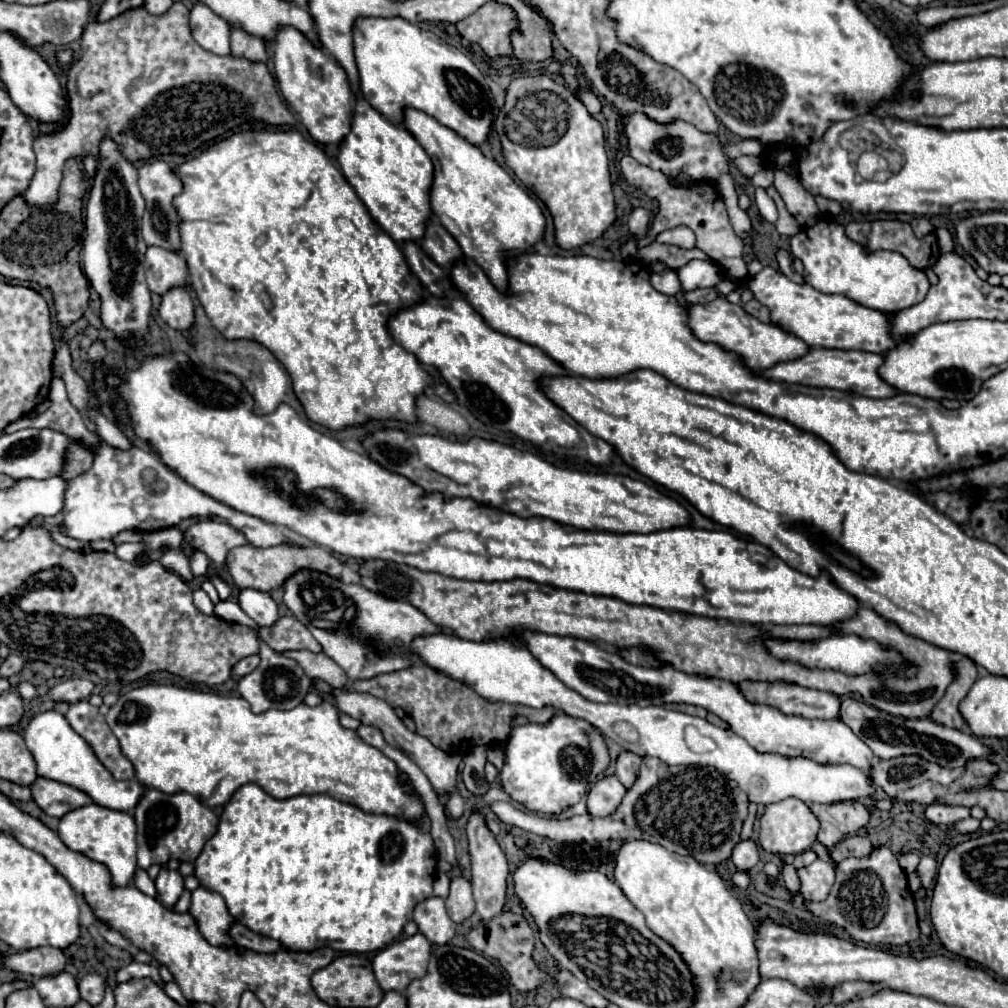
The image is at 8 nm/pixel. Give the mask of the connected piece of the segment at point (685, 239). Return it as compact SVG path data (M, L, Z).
M683 226L667 230L667 232L661 232L657 236L657 240L663 242L663 244L679 246L679 248L695 248L695 234L689 228L683 228Z

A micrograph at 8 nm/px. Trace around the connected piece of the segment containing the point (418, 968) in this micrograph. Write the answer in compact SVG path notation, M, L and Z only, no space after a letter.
M423 934L397 940L379 950L371 962L383 992L405 992L411 980L425 976L431 944Z

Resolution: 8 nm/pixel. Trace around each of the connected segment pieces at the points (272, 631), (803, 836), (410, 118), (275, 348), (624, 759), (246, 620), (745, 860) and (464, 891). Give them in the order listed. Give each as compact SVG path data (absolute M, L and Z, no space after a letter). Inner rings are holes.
M283 616L271 628L261 628L261 640L269 644L275 652L291 652L291 650L311 650L321 652L321 644L311 636L311 632L297 620Z
M785 798L781 802L769 804L759 822L761 822L761 826L759 826L761 848L765 852L777 854L777 856L787 856L787 854L795 856L795 854L809 850L809 846L817 840L817 832L819 832L819 820L813 816L813 812L807 808L807 804L797 798Z
M405 108L403 110L403 128L409 130L415 140L423 146L423 150L429 154L433 162L433 184L431 184L431 212L439 218L439 222L455 236L465 256L473 258L483 272L489 276L489 280L501 290L507 290L507 270L505 270L505 258L501 258L505 252L523 250L529 252L535 242L541 240L545 230L545 216L539 208L539 204L489 156L481 152L479 146L471 144L469 140L461 138L455 130L443 126L433 116L415 110Z
M247 130L233 134L207 150L203 154L185 160L177 166L173 166L175 174L179 176L183 190L173 198L173 206L179 216L179 234L181 234L181 252L185 254L187 268L189 268L189 280L195 288L195 294L205 308L207 316L211 318L213 326L229 340L233 338L253 338L255 342L263 344L267 350L273 352L273 356L285 366L293 380L293 390L303 404L309 420L331 428L341 430L345 426L363 424L367 418L395 418L403 422L415 422L415 396L425 390L425 386L431 382L429 374L421 368L417 358L409 352L405 352L399 344L393 342L393 338L387 332L387 318L391 316L391 310L397 312L397 308L407 308L415 300L421 298L423 286L419 284L419 278L407 268L407 262L403 260L403 252L399 246L387 236L369 216L363 202L357 198L355 190L349 186L341 170L325 156L325 152L311 140L307 140L297 130ZM261 290L267 290L273 298L273 308L267 310L261 304Z
M623 752L617 760L617 772L615 776L619 778L619 782L625 786L625 788L631 788L637 780L637 774L639 774L639 768L641 768L641 758L631 754L631 752Z
M225 600L225 602L219 602L217 606L215 606L215 616L219 616L219 618L223 618L223 620L227 620L227 622L237 622L237 624L245 624L245 626L251 626L251 628L255 628L255 630L259 630L259 626L239 608L239 604L237 602L233 602L233 600Z
M753 840L739 842L731 854L731 862L739 872L749 872L757 864L757 844Z
M455 876L451 880L451 894L445 902L447 902L447 912L449 912L453 922L467 920L475 910L471 882L465 880L463 876Z

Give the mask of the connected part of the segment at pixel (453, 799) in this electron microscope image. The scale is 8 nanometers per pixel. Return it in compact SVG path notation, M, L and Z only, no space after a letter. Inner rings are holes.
M451 794L449 796L449 800L447 800L447 804L445 804L445 812L447 812L447 816L451 818L451 820L459 820L461 816L463 816L463 796L461 794Z

